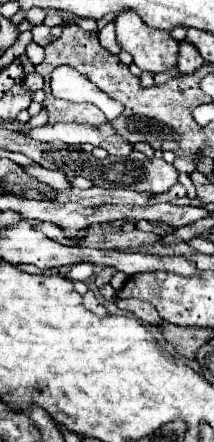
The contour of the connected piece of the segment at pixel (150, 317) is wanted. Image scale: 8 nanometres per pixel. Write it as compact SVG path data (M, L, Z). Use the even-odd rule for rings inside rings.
M117 300L117 306L123 310L133 312L137 318L141 318L149 326L159 326L163 318L157 314L157 310L149 302L139 302L139 300Z

